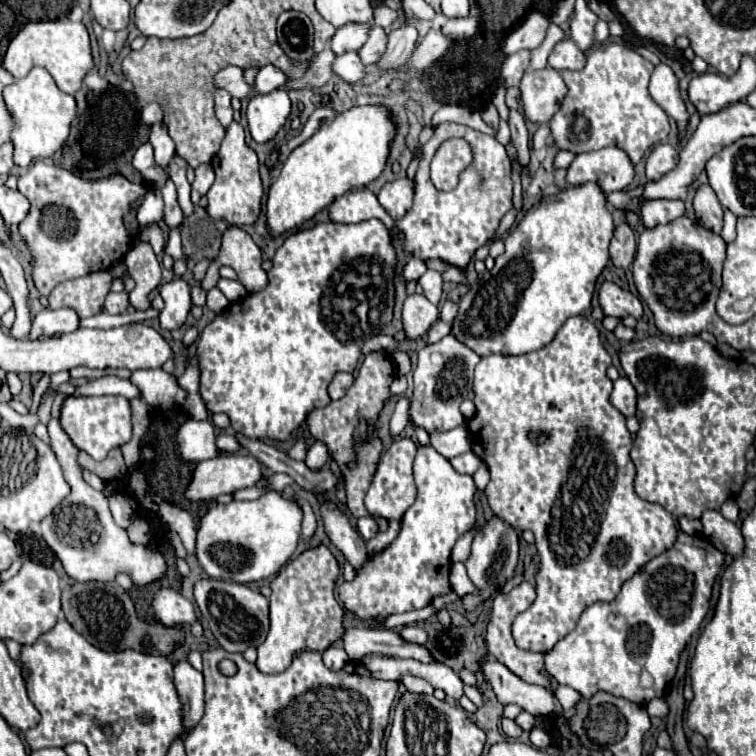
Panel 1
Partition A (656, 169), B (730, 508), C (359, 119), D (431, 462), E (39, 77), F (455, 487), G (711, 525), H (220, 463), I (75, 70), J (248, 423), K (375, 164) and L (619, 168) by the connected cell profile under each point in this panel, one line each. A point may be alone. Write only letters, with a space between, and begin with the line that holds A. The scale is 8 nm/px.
A
B
C K
D F
E
G
H
I
J
L

